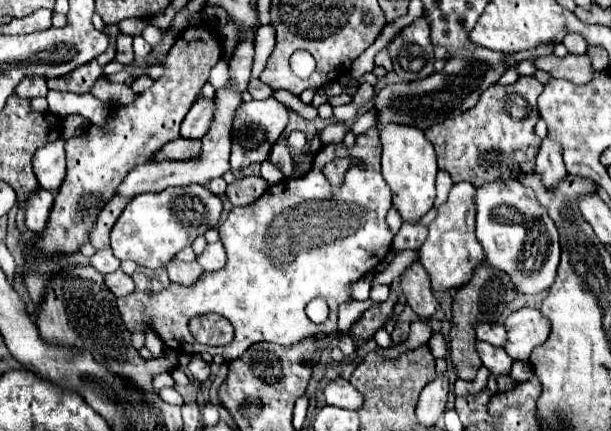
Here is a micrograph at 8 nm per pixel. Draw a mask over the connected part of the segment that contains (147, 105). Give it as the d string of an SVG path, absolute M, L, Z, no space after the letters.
M199 25L187 27L175 41L175 45L171 47L163 67L165 73L153 83L153 87L149 87L147 91L143 91L135 103L131 105L123 105L119 107L115 113L109 115L107 119L107 131L103 133L97 125L93 125L89 129L89 139L71 139L65 141L65 151L67 151L67 177L65 183L59 187L59 195L55 197L53 203L53 219L49 219L49 235L43 235L41 243L37 245L37 255L43 257L53 257L53 255L61 255L61 253L75 253L79 251L81 243L85 243L89 239L89 229L95 223L97 213L103 209L103 205L115 195L121 179L125 179L125 175L141 163L147 163L149 157L163 147L165 143L173 141L179 137L179 125L183 121L183 117L187 115L189 107L197 101L201 87L209 81L209 73L215 67L215 63L221 59L221 43L219 43L219 35L213 29L199 29Z

